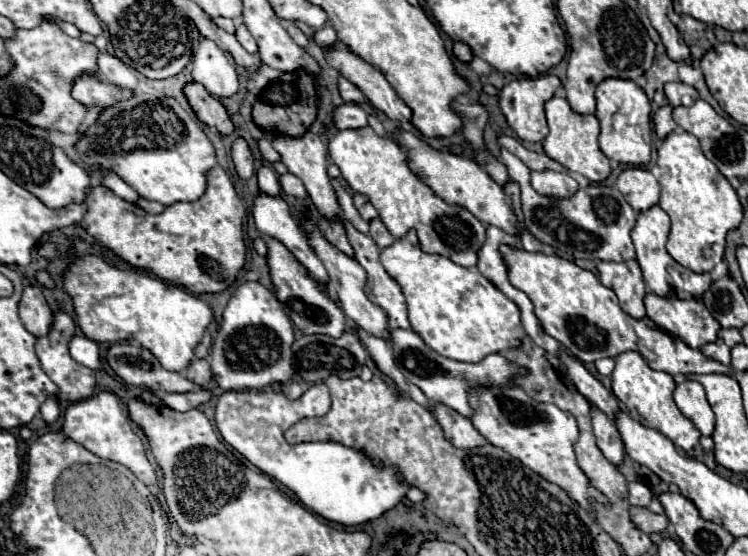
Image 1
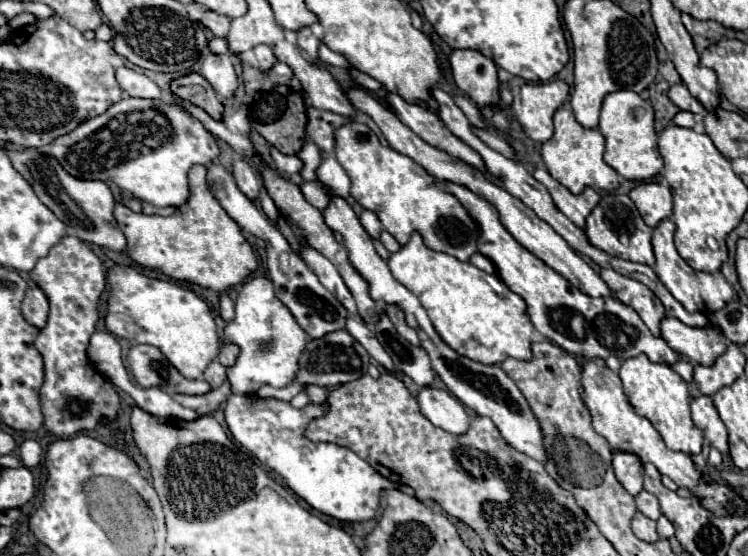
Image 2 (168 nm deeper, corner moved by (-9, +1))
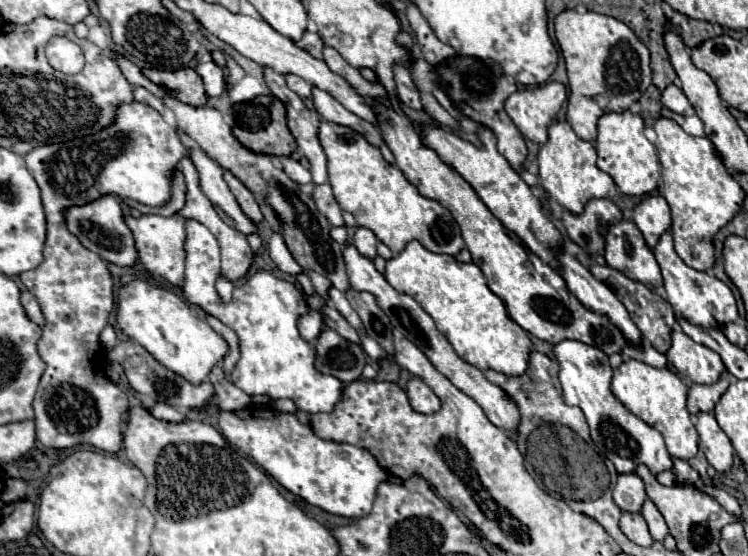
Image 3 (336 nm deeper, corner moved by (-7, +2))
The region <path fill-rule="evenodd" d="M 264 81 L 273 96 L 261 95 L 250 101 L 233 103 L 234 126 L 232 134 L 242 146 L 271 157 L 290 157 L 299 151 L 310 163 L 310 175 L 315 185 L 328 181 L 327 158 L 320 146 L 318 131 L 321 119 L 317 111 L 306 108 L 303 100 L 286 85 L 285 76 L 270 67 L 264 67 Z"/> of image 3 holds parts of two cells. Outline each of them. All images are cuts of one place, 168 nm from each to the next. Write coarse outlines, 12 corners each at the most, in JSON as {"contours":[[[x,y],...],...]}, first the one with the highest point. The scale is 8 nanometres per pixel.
{"contours":[[[264,67],[264,81],[286,107],[288,129],[310,163],[312,183],[328,181],[327,158],[318,139],[321,119]],[[261,95],[233,103],[232,134],[271,157],[298,151],[286,107]]]}

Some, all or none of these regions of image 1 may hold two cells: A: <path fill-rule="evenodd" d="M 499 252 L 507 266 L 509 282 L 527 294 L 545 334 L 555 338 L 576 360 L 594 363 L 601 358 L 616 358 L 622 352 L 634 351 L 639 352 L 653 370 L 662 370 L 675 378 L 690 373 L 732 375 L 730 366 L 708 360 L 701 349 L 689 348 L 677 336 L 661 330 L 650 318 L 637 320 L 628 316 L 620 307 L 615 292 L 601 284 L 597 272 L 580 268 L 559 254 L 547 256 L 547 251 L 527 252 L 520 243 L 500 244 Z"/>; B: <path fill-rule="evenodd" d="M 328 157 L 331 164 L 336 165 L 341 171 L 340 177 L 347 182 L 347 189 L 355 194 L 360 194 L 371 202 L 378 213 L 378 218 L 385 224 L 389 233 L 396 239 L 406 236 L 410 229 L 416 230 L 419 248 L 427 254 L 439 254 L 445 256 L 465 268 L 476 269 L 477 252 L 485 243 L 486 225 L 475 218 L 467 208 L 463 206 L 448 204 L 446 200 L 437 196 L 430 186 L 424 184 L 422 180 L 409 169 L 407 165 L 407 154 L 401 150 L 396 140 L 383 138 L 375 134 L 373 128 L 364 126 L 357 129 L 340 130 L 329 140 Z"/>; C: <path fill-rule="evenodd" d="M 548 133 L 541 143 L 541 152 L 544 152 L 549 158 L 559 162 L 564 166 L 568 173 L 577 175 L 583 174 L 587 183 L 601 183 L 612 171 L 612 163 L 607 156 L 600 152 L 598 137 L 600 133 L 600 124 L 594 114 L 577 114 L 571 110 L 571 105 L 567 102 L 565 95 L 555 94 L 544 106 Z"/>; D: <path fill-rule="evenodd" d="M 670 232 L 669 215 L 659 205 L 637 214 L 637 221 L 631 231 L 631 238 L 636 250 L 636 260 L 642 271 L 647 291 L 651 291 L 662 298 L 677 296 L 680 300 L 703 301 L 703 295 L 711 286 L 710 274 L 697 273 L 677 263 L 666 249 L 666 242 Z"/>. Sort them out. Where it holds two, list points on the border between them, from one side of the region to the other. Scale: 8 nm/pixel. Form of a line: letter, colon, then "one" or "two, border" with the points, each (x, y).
A: one
B: one
C: one
D: one

